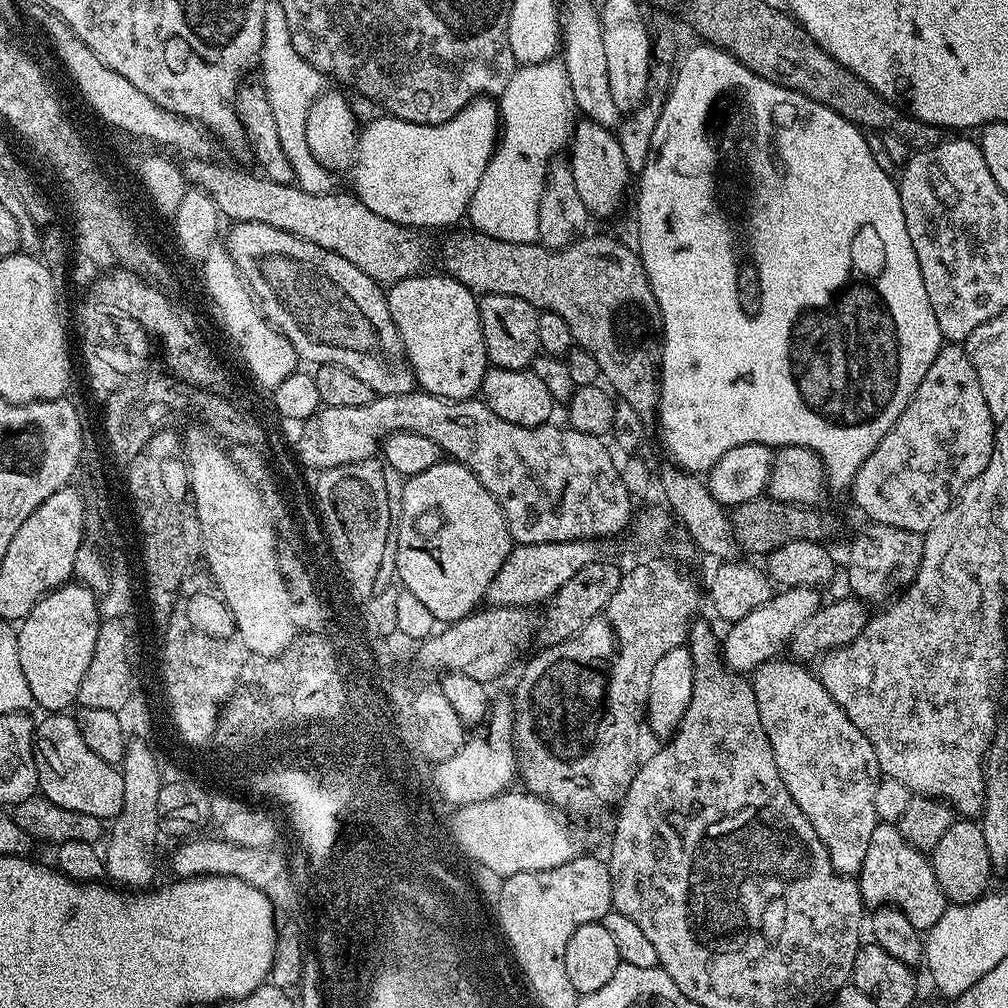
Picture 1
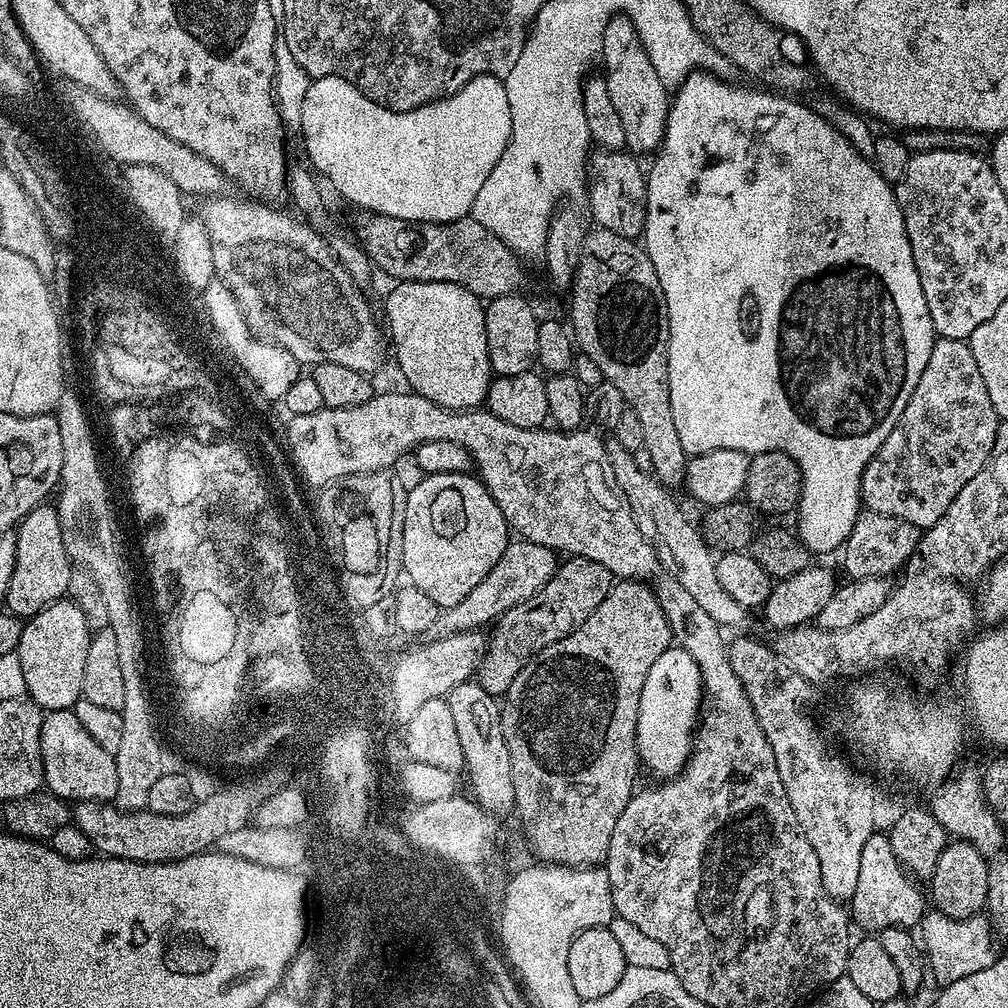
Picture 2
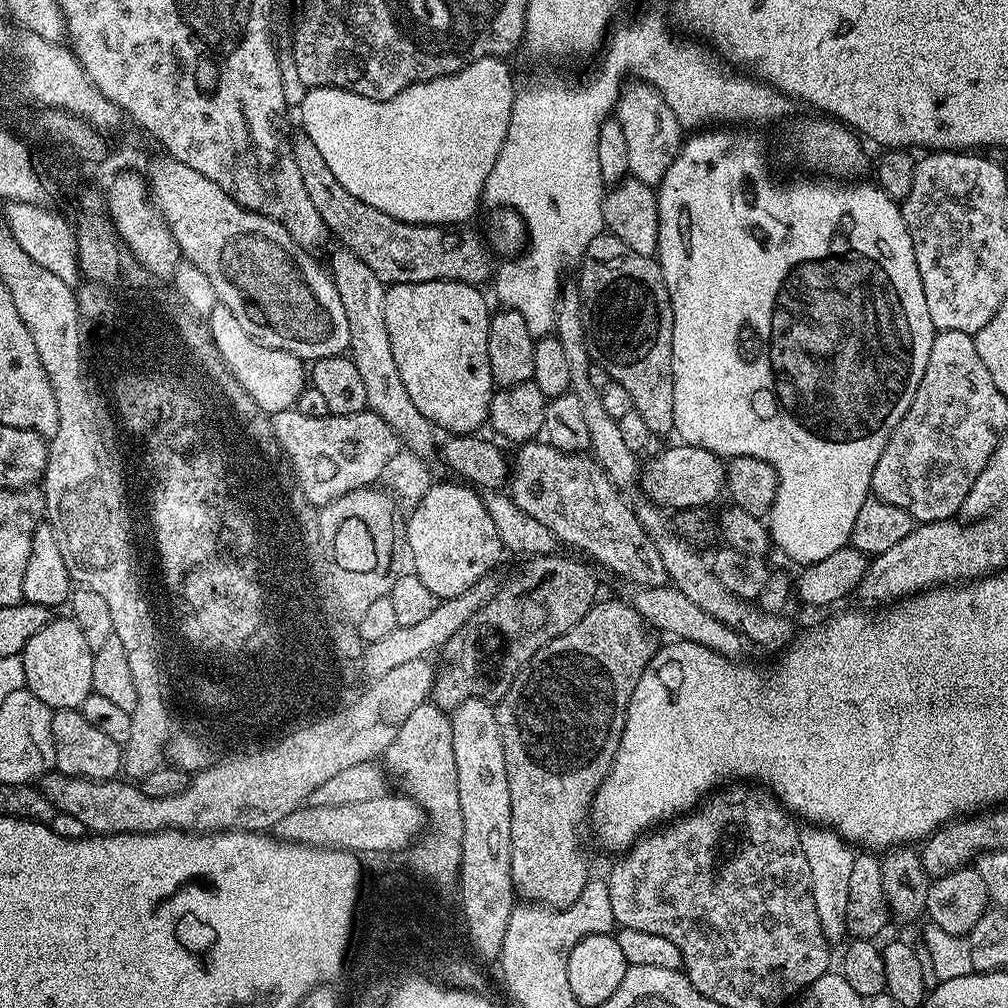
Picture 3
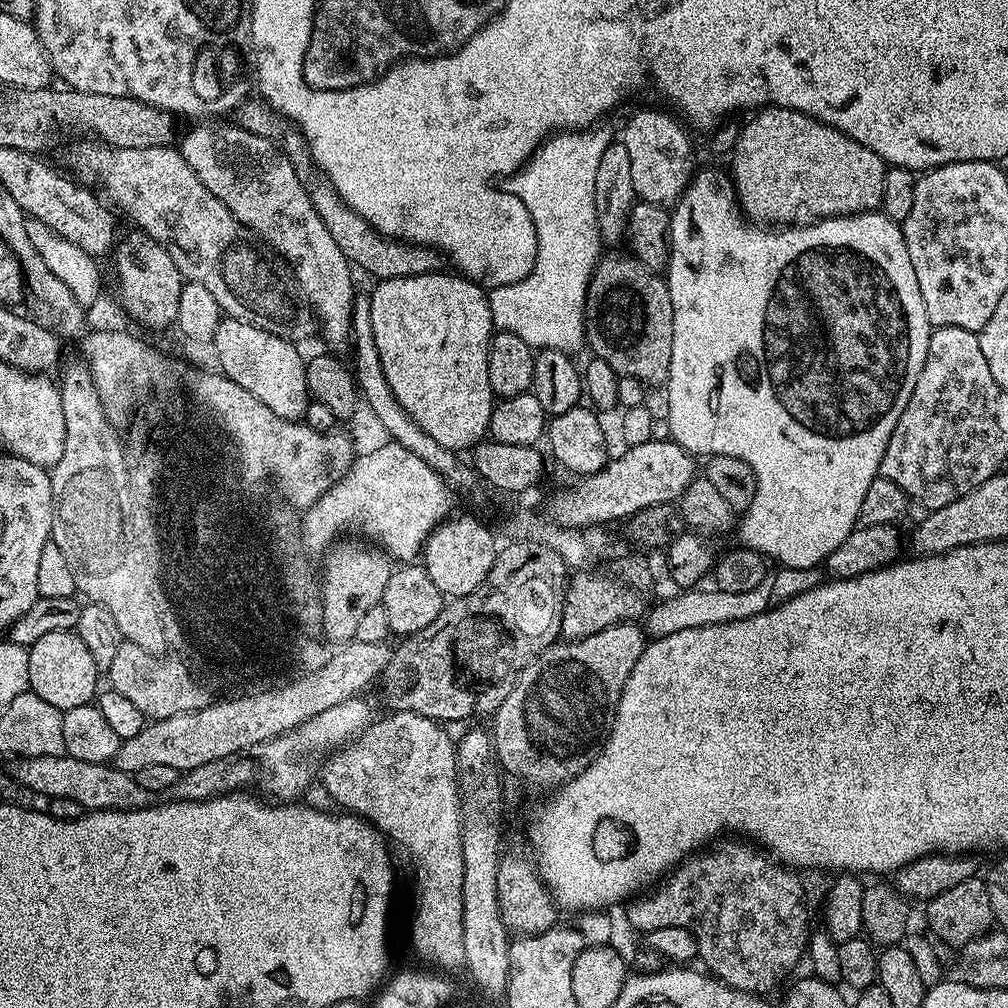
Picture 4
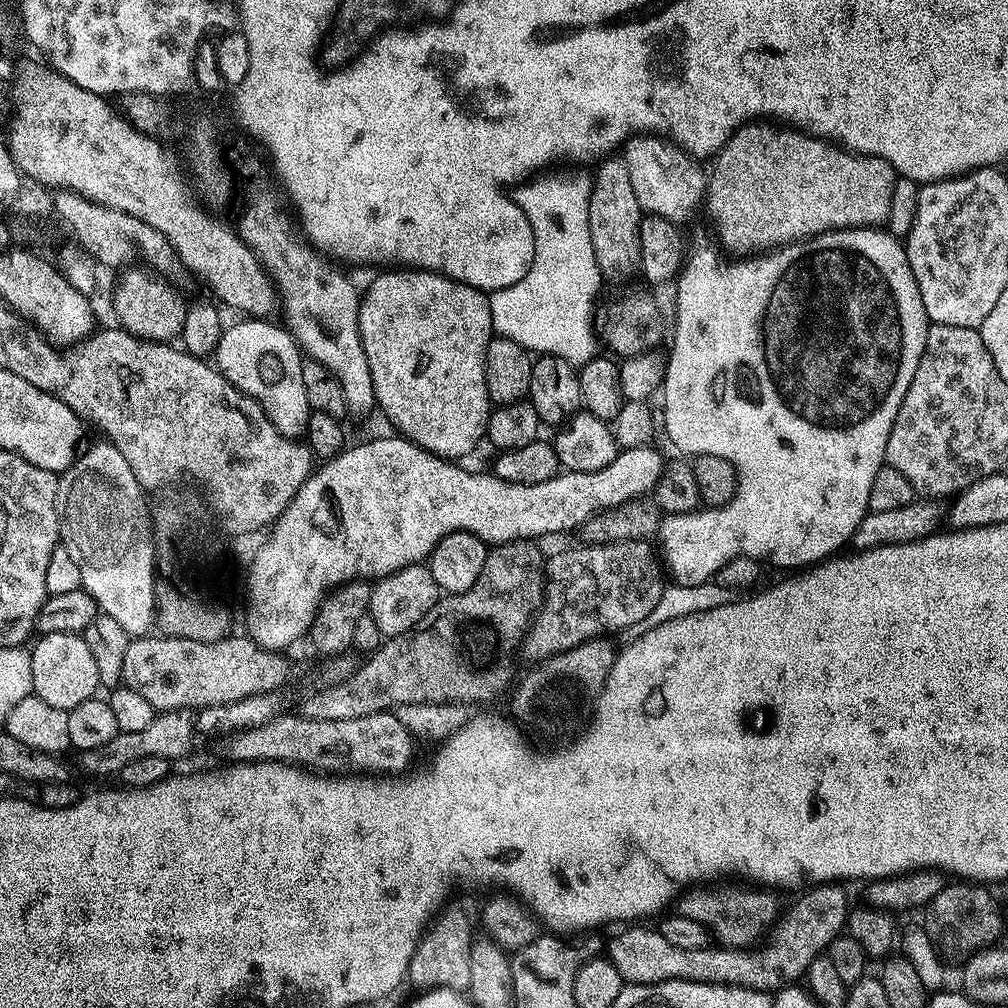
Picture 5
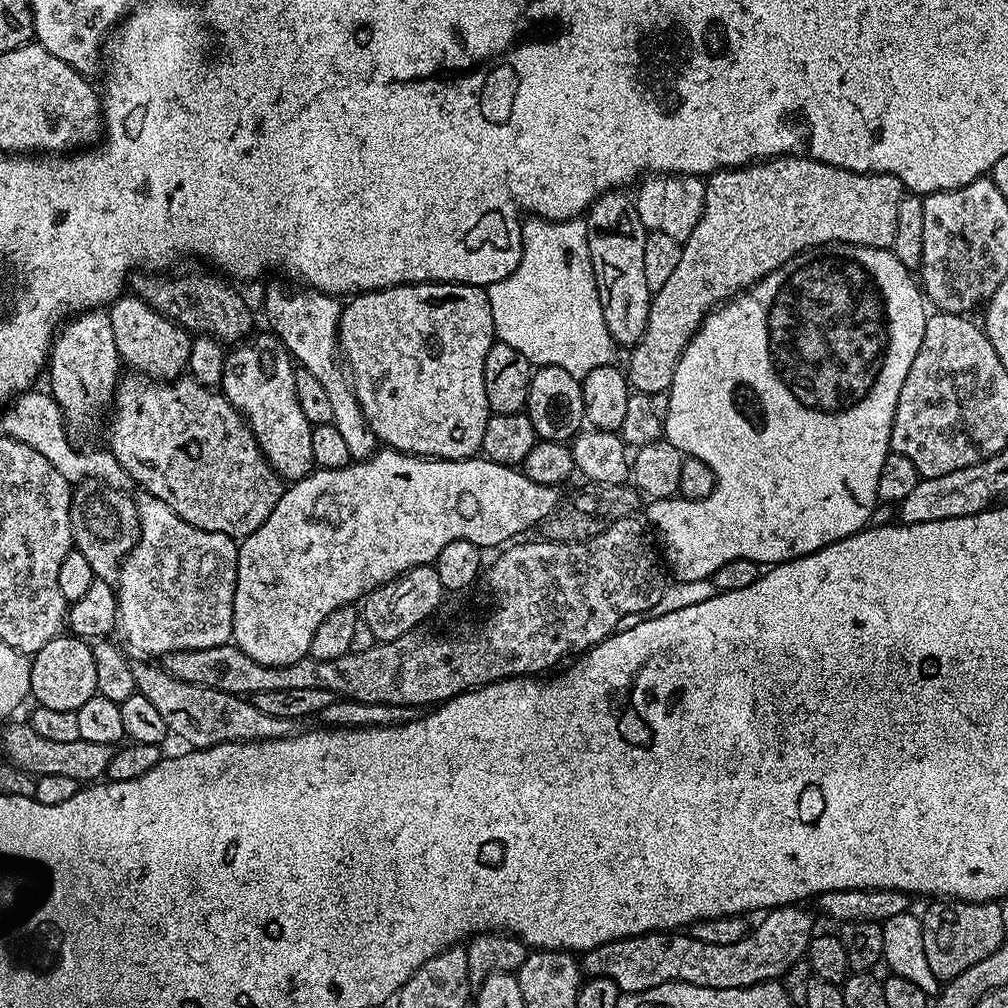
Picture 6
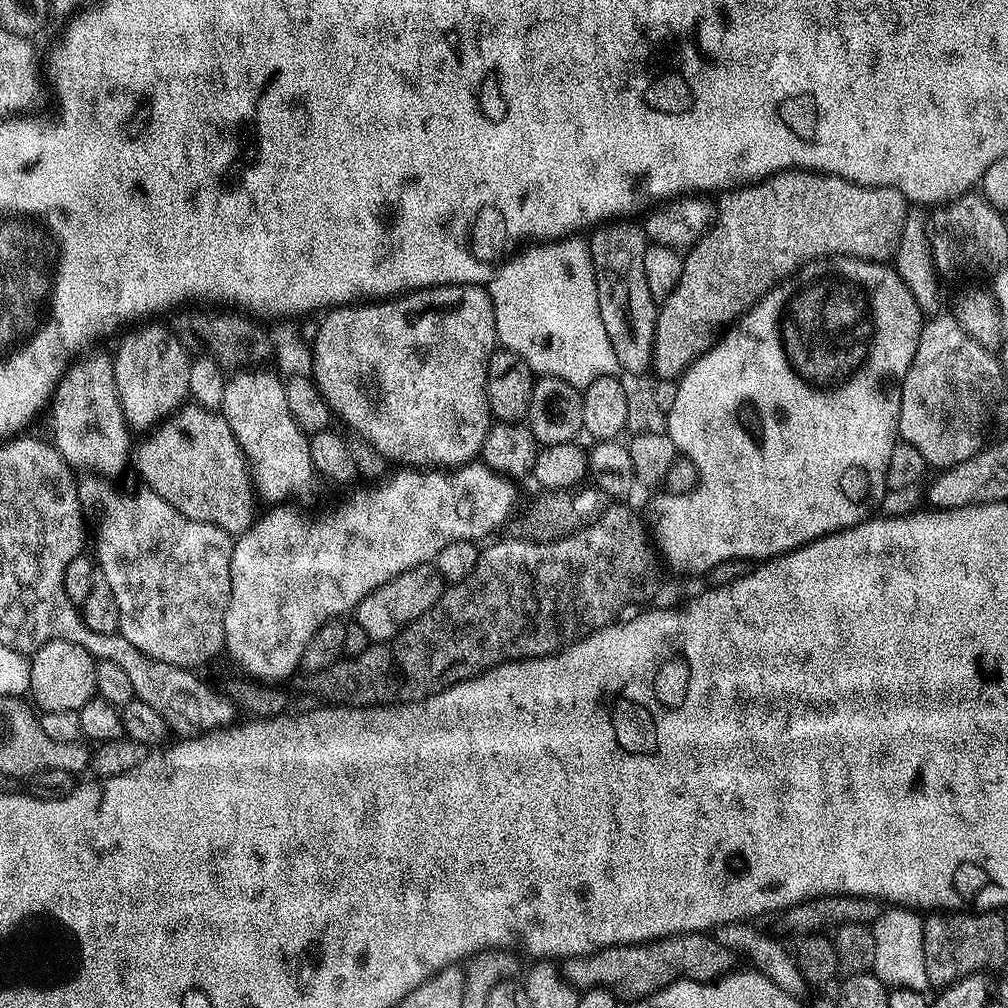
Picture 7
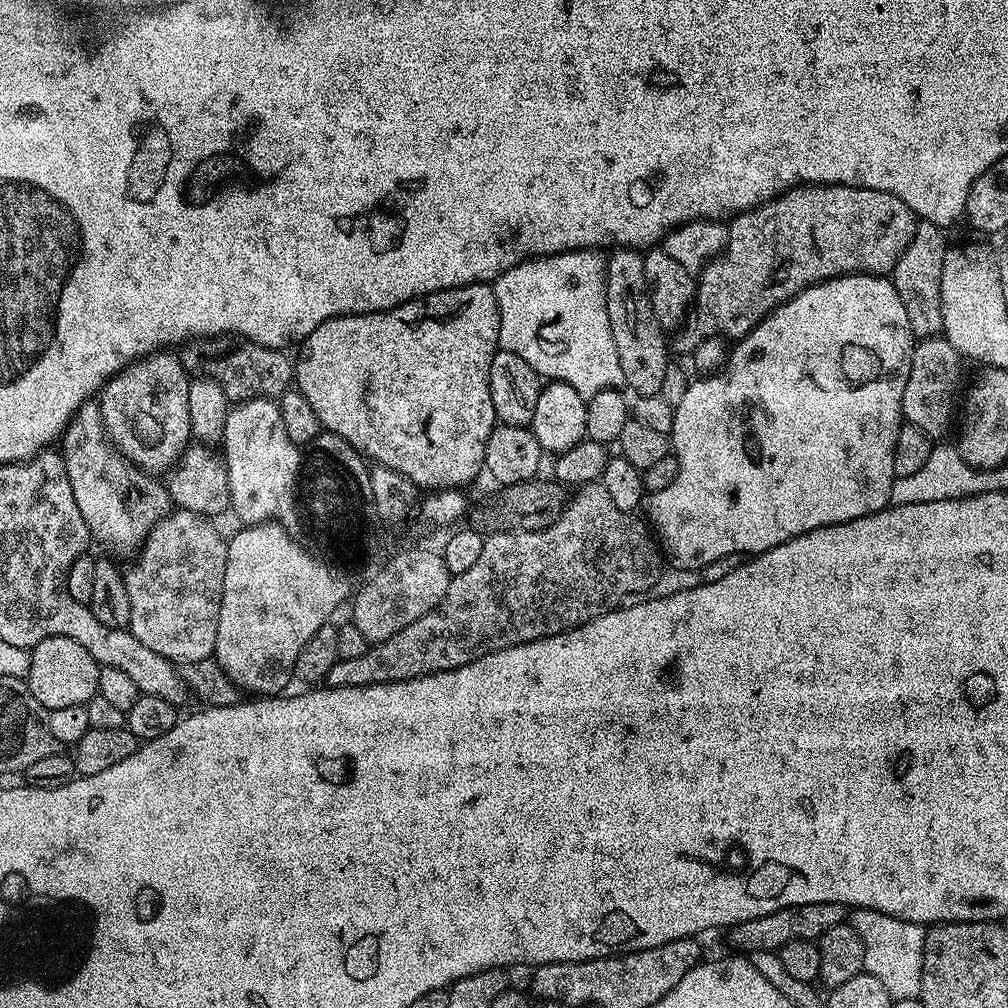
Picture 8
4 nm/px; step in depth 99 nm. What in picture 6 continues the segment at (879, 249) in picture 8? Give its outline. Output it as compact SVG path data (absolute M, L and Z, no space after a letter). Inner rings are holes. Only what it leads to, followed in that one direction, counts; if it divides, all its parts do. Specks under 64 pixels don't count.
M774 156L770 160L762 160L755 164L746 164L743 168L723 168L720 172L714 172L707 177L704 185L706 190L706 202L704 203L704 213L694 226L694 234L683 241L682 259L678 261L678 267L674 269L674 274L666 278L662 290L652 293L652 305L650 314L646 318L646 330L644 339L637 342L631 349L626 363L626 375L628 383L637 392L643 392L646 396L652 396L659 392L667 392L672 384L676 363L680 361L680 356L684 353L684 348L692 341L692 335L698 331L704 317L713 311L717 306L729 301L734 296L739 296L741 292L748 291L753 284L757 284L764 276L768 276L775 268L782 266L790 258L794 258L801 252L807 252L813 248L822 248L825 244L857 244L867 248L891 248L894 242L894 233L898 231L898 206L906 194L904 183L891 174L881 172L851 172L842 170L838 166L830 166L821 160L813 160L811 156Z

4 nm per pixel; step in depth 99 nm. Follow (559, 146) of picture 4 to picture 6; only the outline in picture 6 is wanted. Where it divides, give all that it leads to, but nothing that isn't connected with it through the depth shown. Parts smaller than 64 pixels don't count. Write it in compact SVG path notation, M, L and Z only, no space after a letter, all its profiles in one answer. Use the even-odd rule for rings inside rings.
M528 218L523 224L524 249L521 252L519 249L512 273L501 280L493 279L486 288L496 340L514 346L514 350L518 350L518 354L525 356L533 366L558 366L577 378L590 374L590 370L598 370L598 366L613 363L617 359L618 345L610 330L606 330L606 318L594 282L594 266L590 262L587 223L580 218L561 222Z

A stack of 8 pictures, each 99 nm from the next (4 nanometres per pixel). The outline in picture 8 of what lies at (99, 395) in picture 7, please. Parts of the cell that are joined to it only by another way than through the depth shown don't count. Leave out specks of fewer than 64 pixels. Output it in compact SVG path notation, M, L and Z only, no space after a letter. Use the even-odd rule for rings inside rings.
M85 402L77 409L64 427L63 440L66 474L70 474L74 502L78 502L78 510L82 510L89 533L104 544L121 544L124 548L139 545L173 507L167 487L113 446L99 403Z

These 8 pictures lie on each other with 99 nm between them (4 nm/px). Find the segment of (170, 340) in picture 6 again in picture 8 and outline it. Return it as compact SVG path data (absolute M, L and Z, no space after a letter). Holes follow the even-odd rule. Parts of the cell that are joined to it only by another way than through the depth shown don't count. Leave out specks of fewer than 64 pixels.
M172 350L150 352L117 372L98 392L103 422L113 446L152 474L175 464L193 439L189 383L190 374Z

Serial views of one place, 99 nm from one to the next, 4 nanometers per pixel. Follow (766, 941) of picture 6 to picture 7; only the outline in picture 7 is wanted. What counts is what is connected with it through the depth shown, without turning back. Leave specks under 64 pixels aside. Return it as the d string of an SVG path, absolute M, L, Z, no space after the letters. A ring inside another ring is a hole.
M687 932L681 936L667 936L661 940L649 940L646 944L619 944L613 948L597 948L588 956L570 956L562 964L562 975L573 988L587 990L604 988L613 992L621 1001L644 1000L658 990L670 986L676 980L698 980L711 982L733 971L733 953L716 941L715 935L702 932Z

